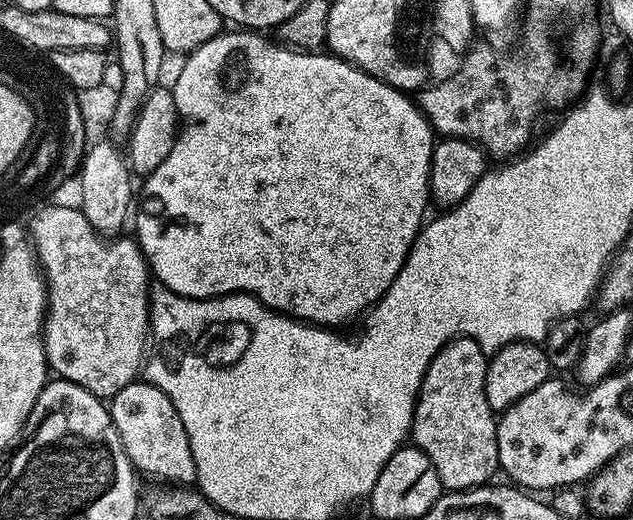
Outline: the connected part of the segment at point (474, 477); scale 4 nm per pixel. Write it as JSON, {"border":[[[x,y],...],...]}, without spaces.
{"border":[[[455,337],[429,363],[421,383],[409,437],[414,448],[429,455],[447,491],[488,484],[499,469],[497,417],[485,395],[488,360],[488,354],[473,339]]]}

